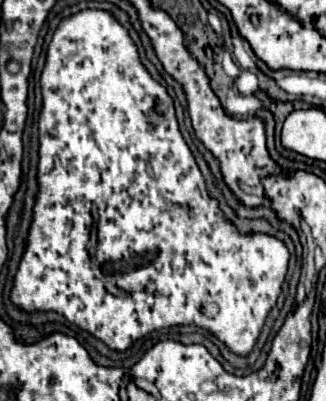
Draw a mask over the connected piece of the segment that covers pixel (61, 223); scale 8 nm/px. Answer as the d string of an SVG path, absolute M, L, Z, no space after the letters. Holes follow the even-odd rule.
M100 9L82 10L61 20L53 32L49 46L47 46L45 68L41 72L41 98L43 98L43 106L41 106L41 114L39 114L39 164L37 164L39 190L35 196L33 220L31 220L31 226L27 232L25 252L21 256L19 266L17 266L9 300L27 314L57 312L57 314L65 316L71 324L79 326L81 330L87 330L91 336L95 336L97 340L101 340L103 344L107 344L111 350L117 350L117 352L127 350L135 340L151 334L153 330L187 324L187 326L197 326L197 328L209 330L215 338L225 342L225 346L233 354L247 356L259 338L259 332L265 324L267 314L271 312L271 308L275 306L275 302L279 298L279 292L281 292L281 286L283 286L285 274L287 274L289 250L283 244L283 240L263 234L263 232L243 234L237 230L237 226L233 222L229 222L225 218L223 210L219 208L219 202L215 198L211 198L211 194L207 192L205 178L203 178L187 142L183 140L183 136L179 132L171 96L157 80L153 80L153 76L141 64L137 46L135 46L133 38L129 36L129 30L123 24L119 24L111 12ZM93 204L97 204L97 210L99 210L99 224L97 224L97 252L91 258L89 256L89 236L91 236L91 224L93 224L93 216L91 216ZM145 248L161 248L161 260L157 260L157 264L153 264L153 268L145 268L145 266L149 262L153 262L157 254L145 252Z

